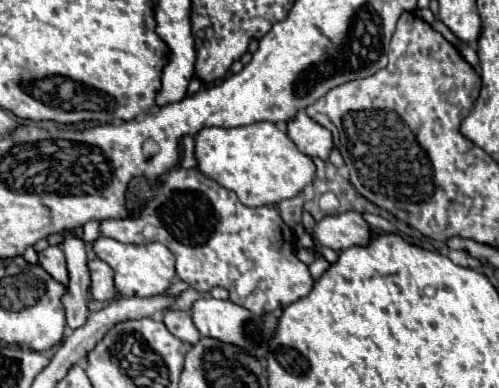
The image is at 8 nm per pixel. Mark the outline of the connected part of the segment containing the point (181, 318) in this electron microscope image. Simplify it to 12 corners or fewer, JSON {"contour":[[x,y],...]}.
{"contour":[[169,310],[165,326],[185,344],[201,340],[187,312]]}

